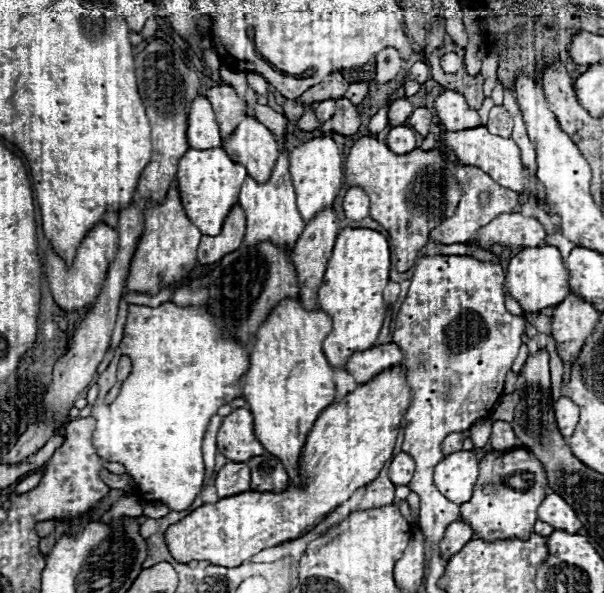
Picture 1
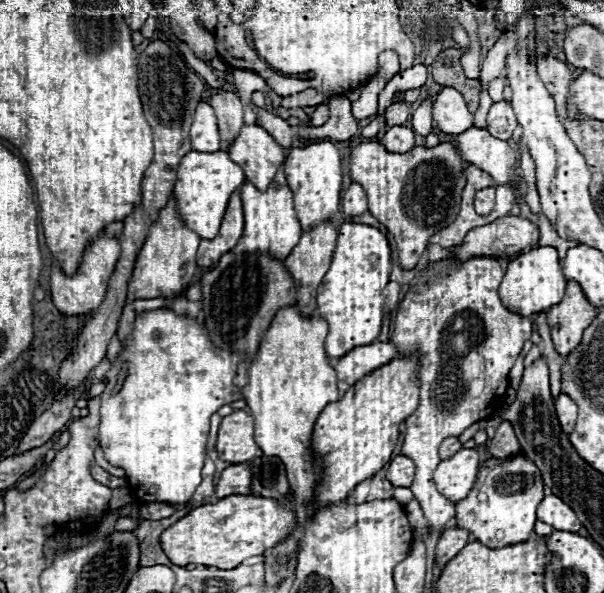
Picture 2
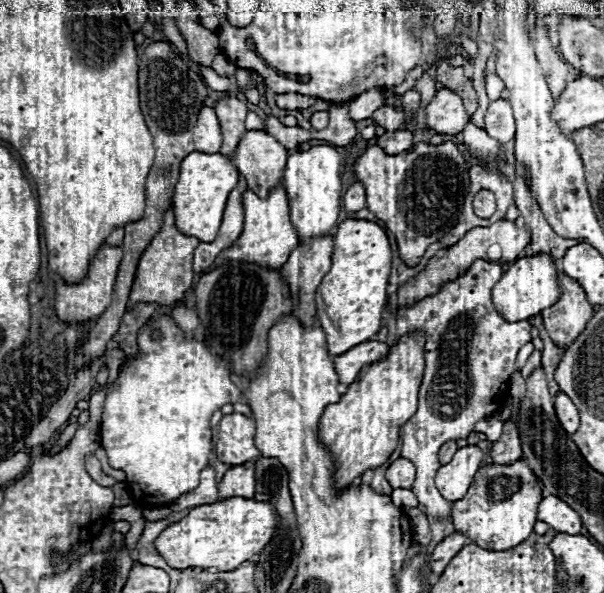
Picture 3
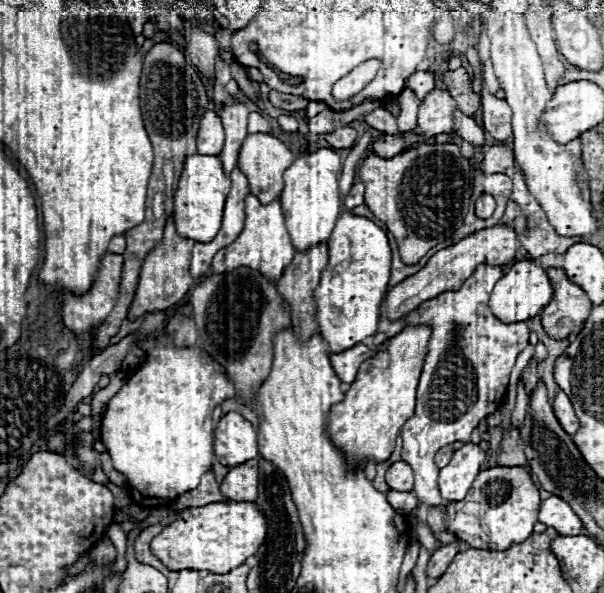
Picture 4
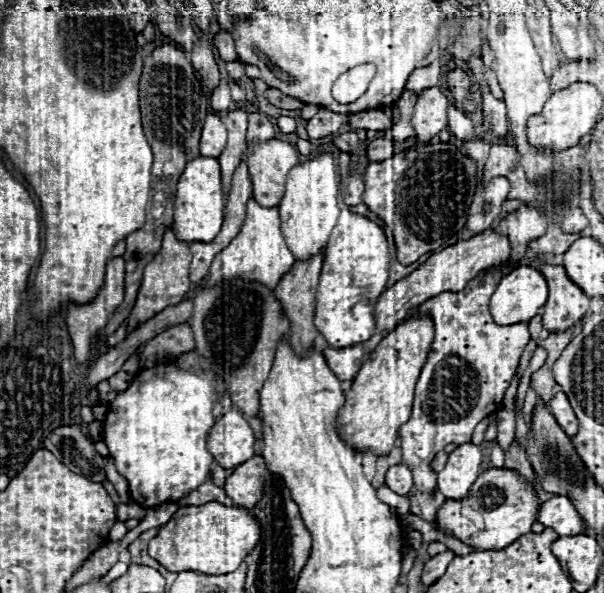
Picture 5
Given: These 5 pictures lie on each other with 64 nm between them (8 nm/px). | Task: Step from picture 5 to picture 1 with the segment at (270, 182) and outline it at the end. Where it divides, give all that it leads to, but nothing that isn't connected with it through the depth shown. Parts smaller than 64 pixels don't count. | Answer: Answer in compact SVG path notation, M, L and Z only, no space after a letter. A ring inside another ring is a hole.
M244 116L236 130L222 142L222 148L228 152L228 156L246 166L254 180L266 182L270 178L280 148L274 140L274 134L264 124L260 124L256 118Z

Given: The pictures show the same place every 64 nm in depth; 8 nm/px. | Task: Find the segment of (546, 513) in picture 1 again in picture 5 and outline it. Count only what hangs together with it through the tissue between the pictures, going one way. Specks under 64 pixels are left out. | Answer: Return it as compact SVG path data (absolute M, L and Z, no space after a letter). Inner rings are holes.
M554 496L542 502L538 522L542 522L546 528L556 530L560 536L578 536L578 532L584 528L582 518L566 496Z

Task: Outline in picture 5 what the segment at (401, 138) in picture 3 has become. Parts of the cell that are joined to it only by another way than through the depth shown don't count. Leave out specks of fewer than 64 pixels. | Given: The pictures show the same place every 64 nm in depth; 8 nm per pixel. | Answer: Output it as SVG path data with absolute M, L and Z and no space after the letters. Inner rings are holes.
M378 138L368 144L366 154L368 154L368 160L388 160L390 156L394 156L394 142L386 138Z

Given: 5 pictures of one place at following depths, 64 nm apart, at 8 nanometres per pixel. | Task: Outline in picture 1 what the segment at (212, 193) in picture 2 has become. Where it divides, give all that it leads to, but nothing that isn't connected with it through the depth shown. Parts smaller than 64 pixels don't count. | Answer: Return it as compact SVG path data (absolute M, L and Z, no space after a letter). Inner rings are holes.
M190 148L178 166L178 190L182 198L182 206L188 214L188 218L200 228L206 236L218 236L222 230L222 224L232 210L234 204L238 204L238 192L242 186L242 180L246 178L246 168L242 164L236 164L228 158L228 154L222 148L210 148L210 150L194 150Z

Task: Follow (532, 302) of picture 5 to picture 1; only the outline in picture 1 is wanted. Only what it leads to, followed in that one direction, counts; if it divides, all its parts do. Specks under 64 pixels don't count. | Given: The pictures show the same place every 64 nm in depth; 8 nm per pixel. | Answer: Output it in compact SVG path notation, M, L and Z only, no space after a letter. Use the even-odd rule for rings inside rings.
M556 246L522 248L508 264L504 292L510 294L526 312L540 312L544 308L558 306L566 294L570 294L568 270L564 268L560 250Z

